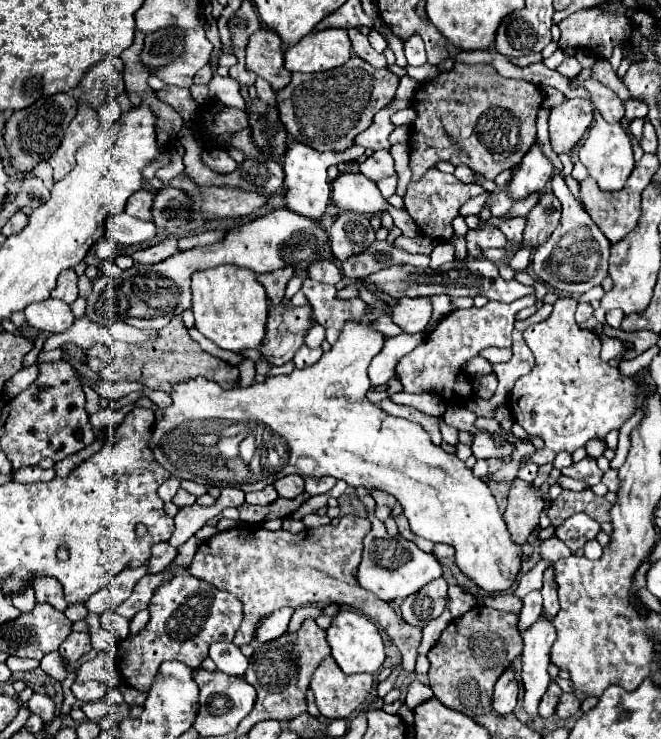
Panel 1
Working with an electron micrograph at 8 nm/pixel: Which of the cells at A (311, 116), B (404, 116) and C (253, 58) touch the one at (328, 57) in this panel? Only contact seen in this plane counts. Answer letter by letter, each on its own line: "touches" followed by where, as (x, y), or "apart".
A: touches (323, 70)
B: apart
C: touches (284, 63)

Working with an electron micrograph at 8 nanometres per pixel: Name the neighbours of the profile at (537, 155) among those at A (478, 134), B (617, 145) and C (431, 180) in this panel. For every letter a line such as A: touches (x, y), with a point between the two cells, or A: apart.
A: touches (524, 155)
B: apart
C: apart

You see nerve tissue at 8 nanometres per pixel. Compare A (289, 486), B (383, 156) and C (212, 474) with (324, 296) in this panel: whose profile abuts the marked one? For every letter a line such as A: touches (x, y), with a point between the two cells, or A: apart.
A: apart
B: apart
C: touches (355, 319)

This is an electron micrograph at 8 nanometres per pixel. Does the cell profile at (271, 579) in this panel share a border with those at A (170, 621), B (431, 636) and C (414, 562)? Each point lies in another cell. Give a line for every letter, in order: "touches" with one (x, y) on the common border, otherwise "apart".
A: touches (223, 591)
B: touches (420, 641)
C: touches (359, 564)

